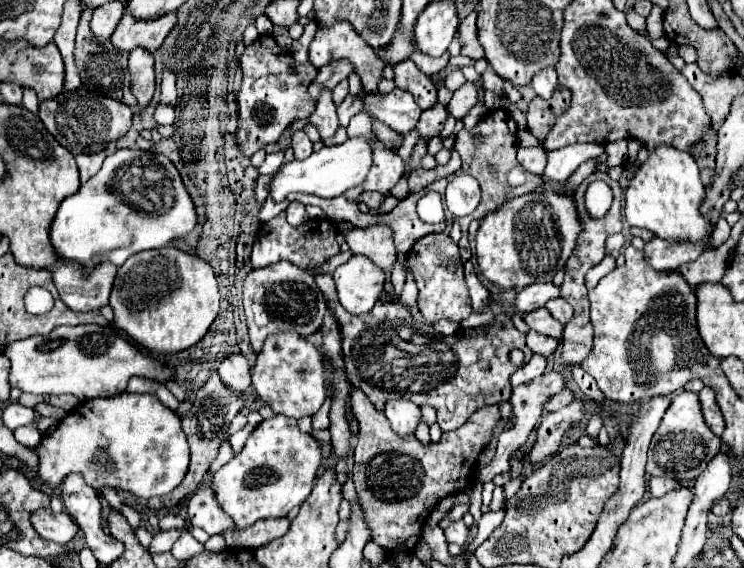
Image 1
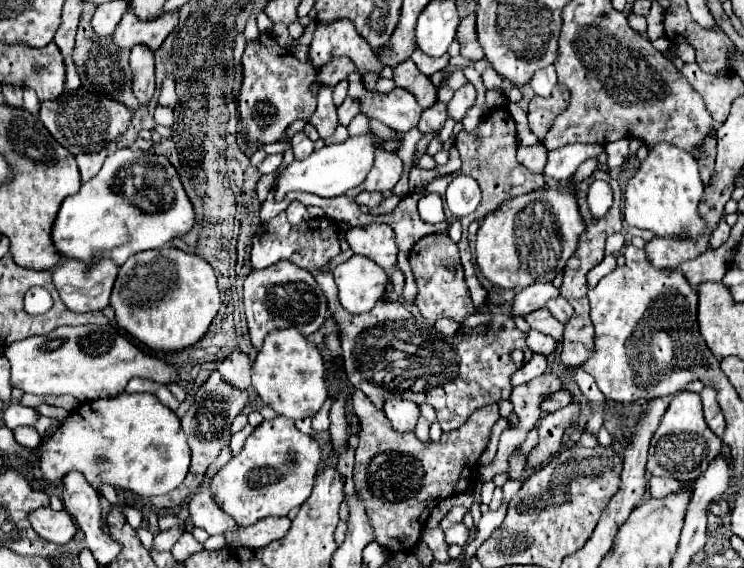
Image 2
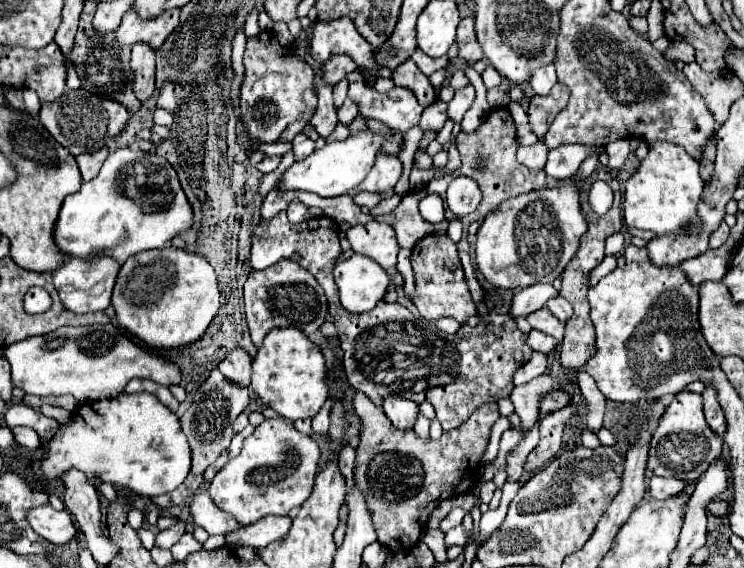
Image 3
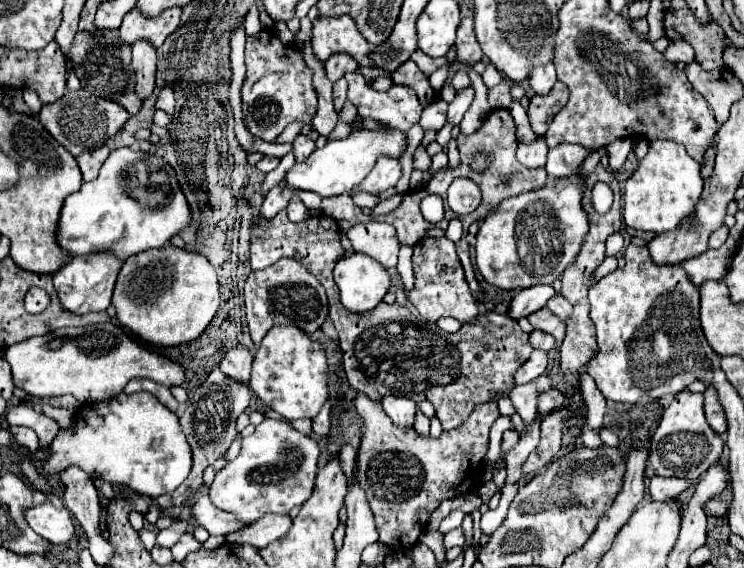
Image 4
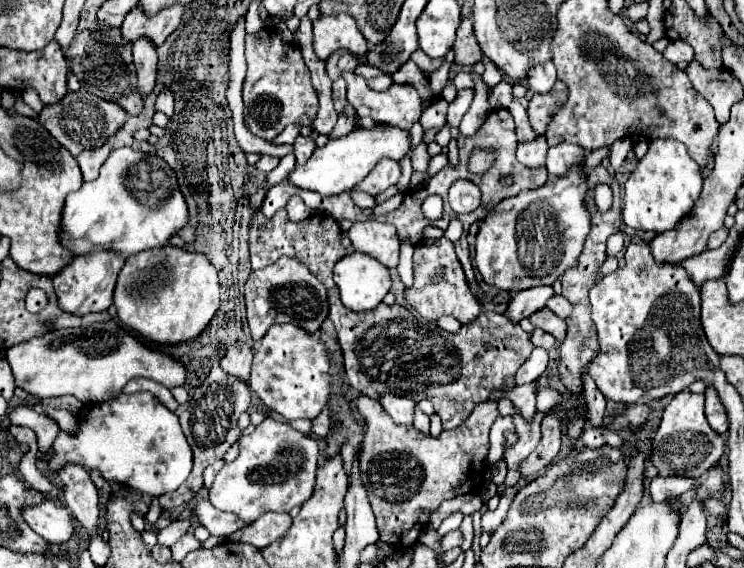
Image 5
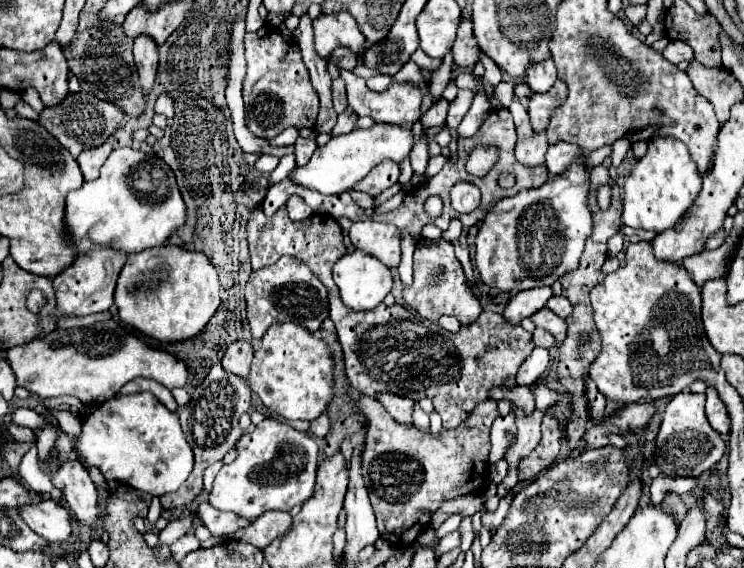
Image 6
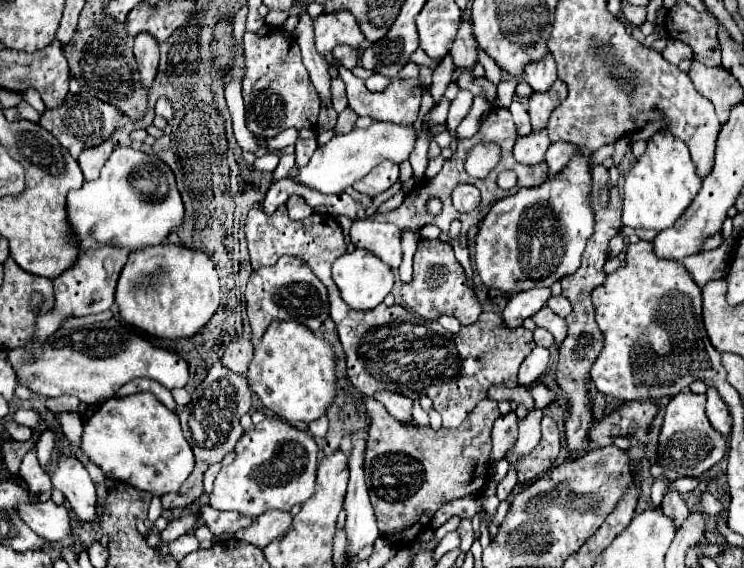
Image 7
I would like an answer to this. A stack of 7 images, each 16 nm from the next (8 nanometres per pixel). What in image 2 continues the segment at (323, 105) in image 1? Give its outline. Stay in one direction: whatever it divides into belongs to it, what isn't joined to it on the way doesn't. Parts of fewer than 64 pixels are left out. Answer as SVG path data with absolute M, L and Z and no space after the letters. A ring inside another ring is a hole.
M320 84L320 94L318 94L318 108L310 118L310 124L318 130L320 138L332 136L334 128L338 126L338 116L336 116L336 106L332 102L332 88L324 88Z

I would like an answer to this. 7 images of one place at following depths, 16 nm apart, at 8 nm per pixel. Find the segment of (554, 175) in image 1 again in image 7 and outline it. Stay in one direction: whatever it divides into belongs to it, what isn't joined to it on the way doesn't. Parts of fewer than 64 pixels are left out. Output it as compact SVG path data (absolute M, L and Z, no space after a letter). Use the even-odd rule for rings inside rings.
M558 140L556 144L550 144L550 148L546 152L546 164L550 168L550 174L560 172L568 164L568 158L574 156L574 152L576 152L574 144L568 144L562 140Z

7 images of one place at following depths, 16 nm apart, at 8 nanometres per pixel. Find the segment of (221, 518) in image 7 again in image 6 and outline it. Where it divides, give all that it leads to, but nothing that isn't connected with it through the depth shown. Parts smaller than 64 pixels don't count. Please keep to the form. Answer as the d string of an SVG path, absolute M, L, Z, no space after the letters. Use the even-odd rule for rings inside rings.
M200 502L198 518L212 532L212 536L234 534L236 530L250 524L250 520L240 520L240 516L236 516L234 512L222 512L222 510L212 508L210 502Z

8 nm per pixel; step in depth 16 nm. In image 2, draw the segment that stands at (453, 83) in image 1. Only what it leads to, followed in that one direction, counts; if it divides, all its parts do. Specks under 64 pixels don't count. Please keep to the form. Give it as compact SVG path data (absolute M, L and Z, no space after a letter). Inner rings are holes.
M454 70L452 74L448 74L446 84L448 84L452 90L458 90L460 86L468 84L468 80L466 80L466 76L464 76L464 72L462 72L462 70Z

